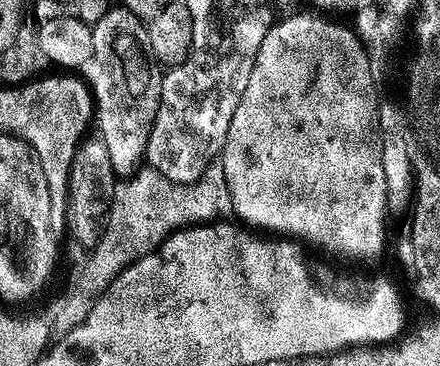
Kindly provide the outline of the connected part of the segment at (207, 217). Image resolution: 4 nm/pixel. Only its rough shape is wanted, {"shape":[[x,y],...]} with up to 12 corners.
{"shape":[[220,159],[176,184],[122,179],[103,234],[51,324],[83,324],[117,275],[172,232],[228,217]]}

